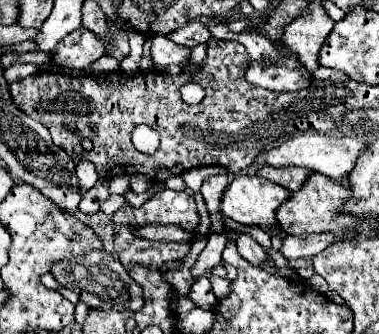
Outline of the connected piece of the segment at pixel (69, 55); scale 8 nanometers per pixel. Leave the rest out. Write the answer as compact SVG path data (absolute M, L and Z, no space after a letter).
M85 27L67 33L51 51L51 61L59 67L85 69L105 53L103 43Z

